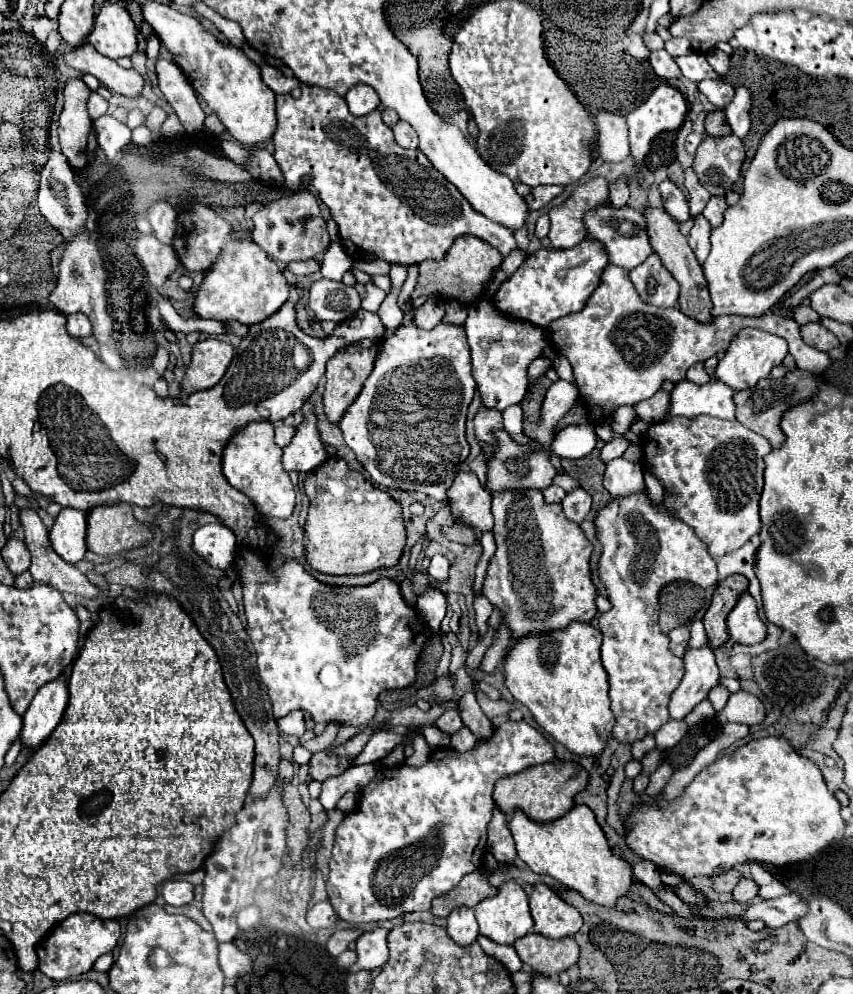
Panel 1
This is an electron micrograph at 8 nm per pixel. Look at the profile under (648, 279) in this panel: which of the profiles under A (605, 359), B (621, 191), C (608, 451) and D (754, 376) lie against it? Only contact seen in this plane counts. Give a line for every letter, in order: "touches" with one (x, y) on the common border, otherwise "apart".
A: touches (642, 299)
B: apart
C: apart
D: apart

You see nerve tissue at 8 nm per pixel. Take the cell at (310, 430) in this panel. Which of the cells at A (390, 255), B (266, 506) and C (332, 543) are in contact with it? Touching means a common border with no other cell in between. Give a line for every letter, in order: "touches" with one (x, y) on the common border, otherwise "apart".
A: apart
B: touches (282, 464)
C: touches (319, 465)

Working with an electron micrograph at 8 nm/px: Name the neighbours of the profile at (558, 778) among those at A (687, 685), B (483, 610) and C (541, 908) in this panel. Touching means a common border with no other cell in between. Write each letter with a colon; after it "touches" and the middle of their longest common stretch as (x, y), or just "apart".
A: apart
B: apart
C: apart

